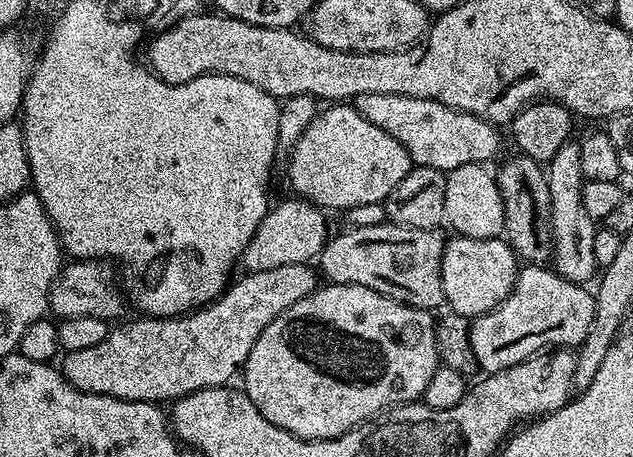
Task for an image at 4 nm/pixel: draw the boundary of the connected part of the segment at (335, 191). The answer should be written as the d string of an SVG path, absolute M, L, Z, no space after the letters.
M329 104L324 107L307 125L306 131L299 137L287 161L289 182L298 199L311 202L326 211L357 210L360 206L373 206L384 203L390 192L407 176L411 168L409 153L395 136L383 132L383 128L375 128L371 120L367 120L357 111L353 104Z

